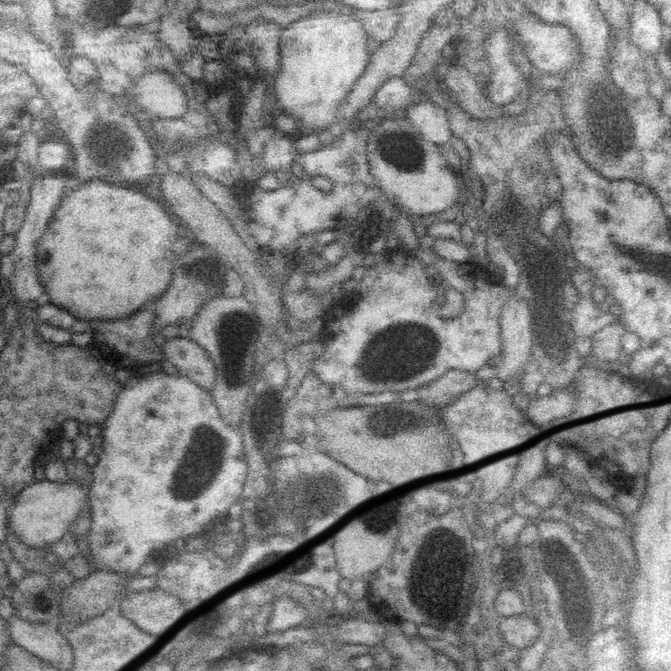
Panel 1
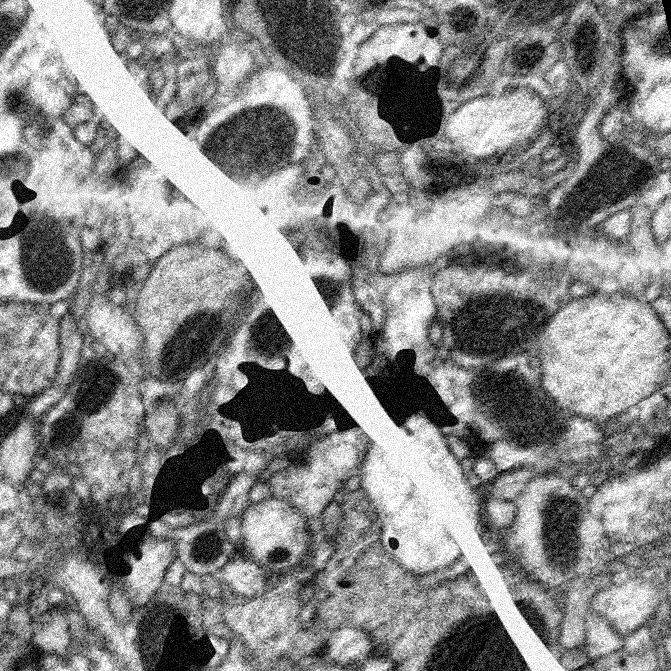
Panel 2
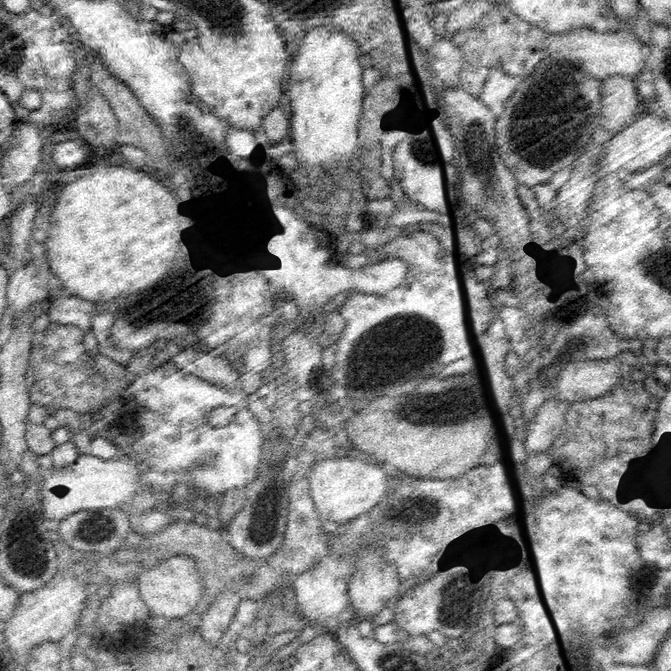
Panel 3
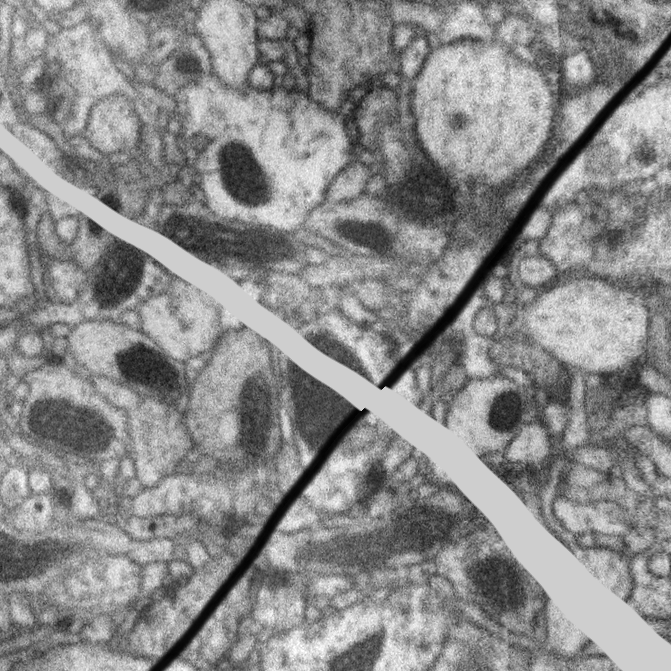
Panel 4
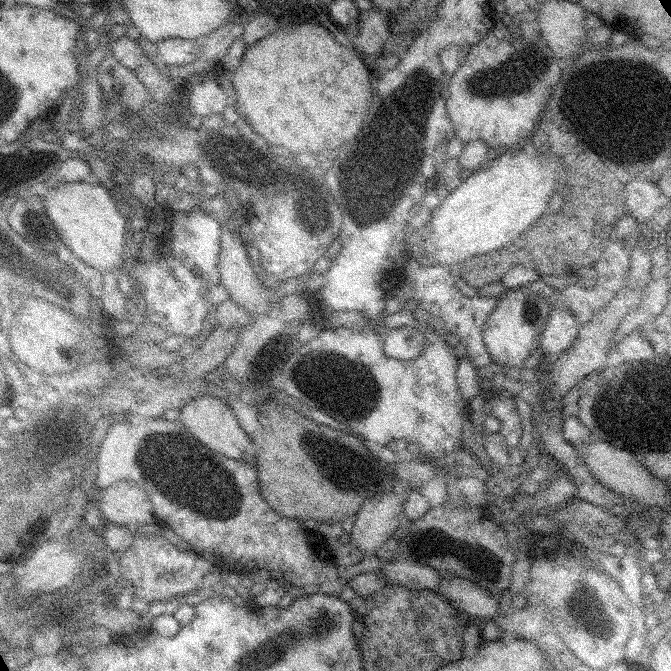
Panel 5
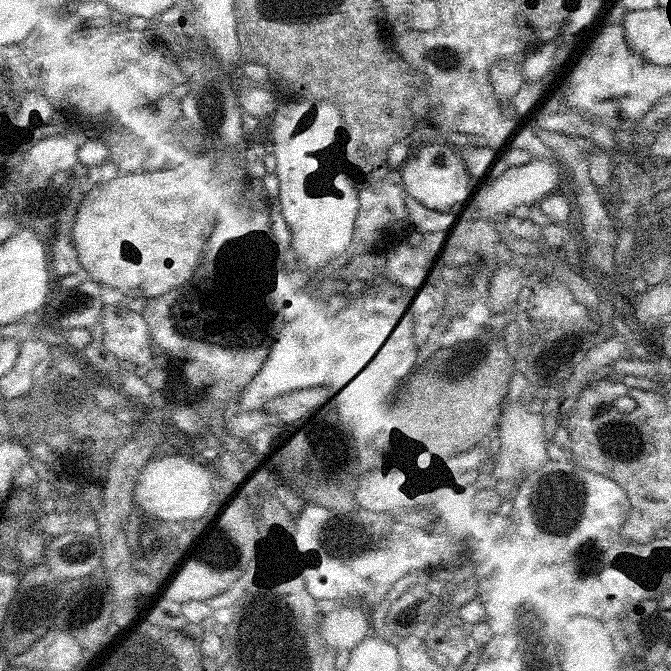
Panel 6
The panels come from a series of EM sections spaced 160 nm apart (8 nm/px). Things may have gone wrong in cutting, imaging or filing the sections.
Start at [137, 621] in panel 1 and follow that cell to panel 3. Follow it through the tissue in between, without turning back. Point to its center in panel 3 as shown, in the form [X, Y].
[170, 590]

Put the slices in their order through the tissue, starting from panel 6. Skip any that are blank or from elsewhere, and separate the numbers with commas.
6, 2, 5, 3, 4, 1

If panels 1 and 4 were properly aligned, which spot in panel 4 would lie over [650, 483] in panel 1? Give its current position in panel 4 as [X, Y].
[143, 654]

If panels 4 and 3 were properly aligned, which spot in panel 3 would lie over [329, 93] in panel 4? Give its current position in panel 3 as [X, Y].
[108, 388]

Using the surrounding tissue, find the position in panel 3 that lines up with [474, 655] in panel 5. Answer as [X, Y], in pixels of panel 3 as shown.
[667, 395]

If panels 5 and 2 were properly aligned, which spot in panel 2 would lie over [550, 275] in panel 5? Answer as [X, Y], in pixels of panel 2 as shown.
[323, 577]

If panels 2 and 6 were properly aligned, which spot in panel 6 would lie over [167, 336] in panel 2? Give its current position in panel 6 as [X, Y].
[468, 390]

